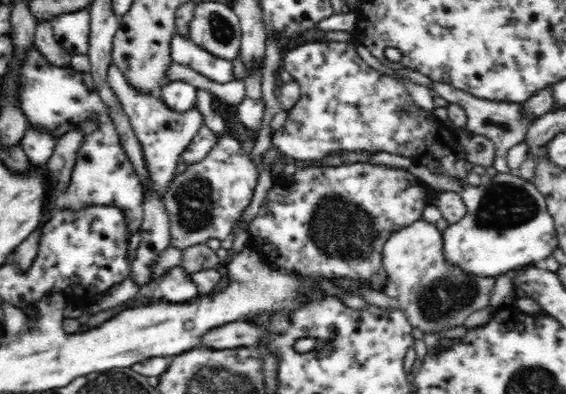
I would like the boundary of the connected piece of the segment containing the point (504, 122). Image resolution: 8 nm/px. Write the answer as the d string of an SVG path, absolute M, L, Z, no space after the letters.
M431 82L430 91L433 95L443 97L449 104L457 103L467 114L466 124L462 127L464 131L470 131L477 135L483 135L495 144L495 159L493 166L499 173L513 173L507 166L508 149L514 145L524 141L525 133L534 121L529 119L529 116L524 112L524 106L519 103L498 103L497 101L489 101L483 98L478 98L469 92L457 89L448 83Z

